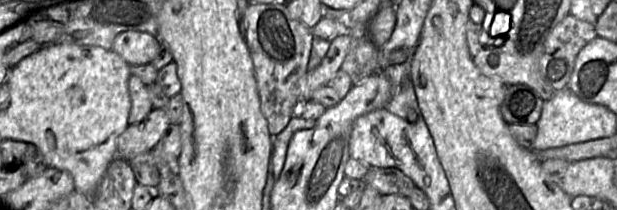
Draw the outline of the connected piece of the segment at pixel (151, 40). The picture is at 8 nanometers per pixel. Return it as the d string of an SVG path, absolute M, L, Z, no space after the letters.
M125 31L113 40L112 50L130 66L146 65L157 56L161 40L139 31Z

